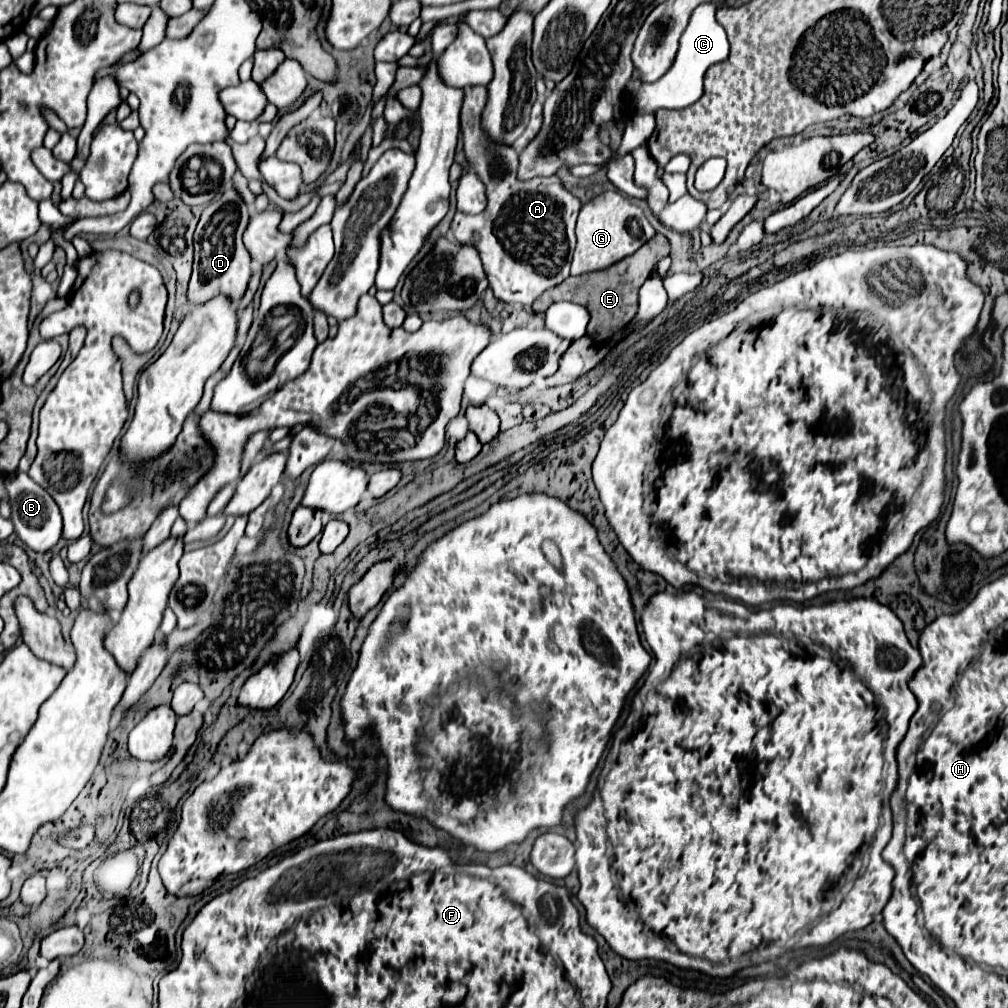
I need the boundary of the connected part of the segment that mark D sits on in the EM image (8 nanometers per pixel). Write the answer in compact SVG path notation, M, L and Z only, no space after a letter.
M227 189L217 201L209 203L203 209L203 215L195 229L195 261L193 275L187 287L187 303L191 307L203 305L205 301L211 301L217 295L225 295L233 303L243 297L251 277L251 257L241 239L247 223L247 205L233 189Z

